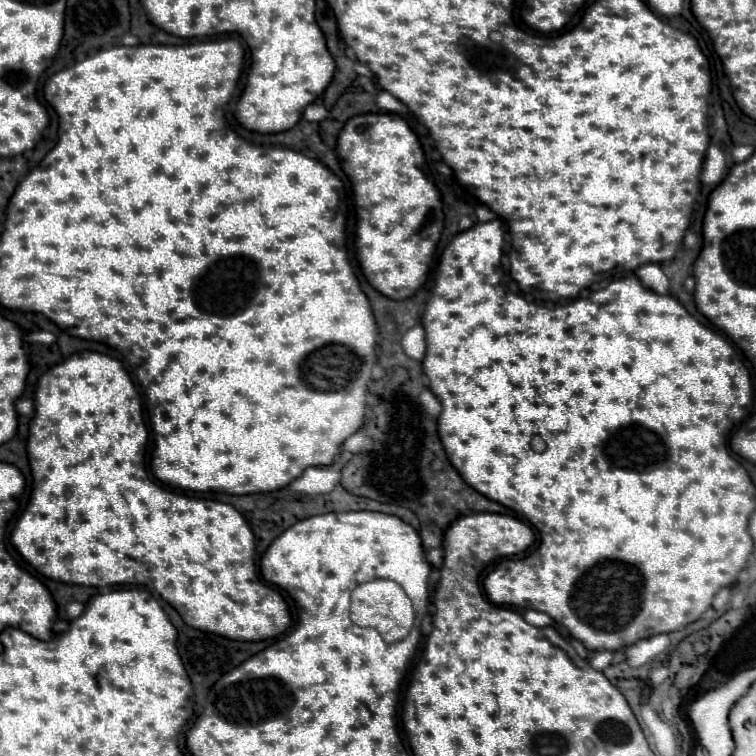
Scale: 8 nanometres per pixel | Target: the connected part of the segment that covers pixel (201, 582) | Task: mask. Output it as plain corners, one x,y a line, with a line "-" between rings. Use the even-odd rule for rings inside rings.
82,352
82,354
70,356
68,360
64,360
58,366
50,368
38,380
38,386
36,386
36,414
30,422
30,436
28,436
28,460
30,460
30,468
32,468
34,488
32,488
28,508
24,510
24,514
20,516
20,520
16,522
16,526
12,530
12,544
16,546
16,550
42,576
52,578
52,580
82,584
82,586
112,586
112,584
146,586
148,590
154,590
164,600
168,600
180,612
180,616
184,618
184,622
188,626
204,630
204,632
220,634
220,636
232,638
232,640
246,640
246,642
280,636
290,626
290,620
292,620
290,610
288,610
288,604
282,598
282,594
278,590
274,590
272,586
266,586
256,574
254,534
252,534
250,526
244,522
244,516
230,504
216,502
216,500
204,500
204,498
190,498
186,494
178,494
178,492
154,482
148,476
148,470
144,466
146,442
148,442
148,430
146,430
146,424
142,418
142,400
140,400
140,394
130,378
130,374
126,372
126,368
122,366
120,360
100,354
100,352
-
118,522
150,522
150,544
148,544
148,536
144,538
146,530
126,528

